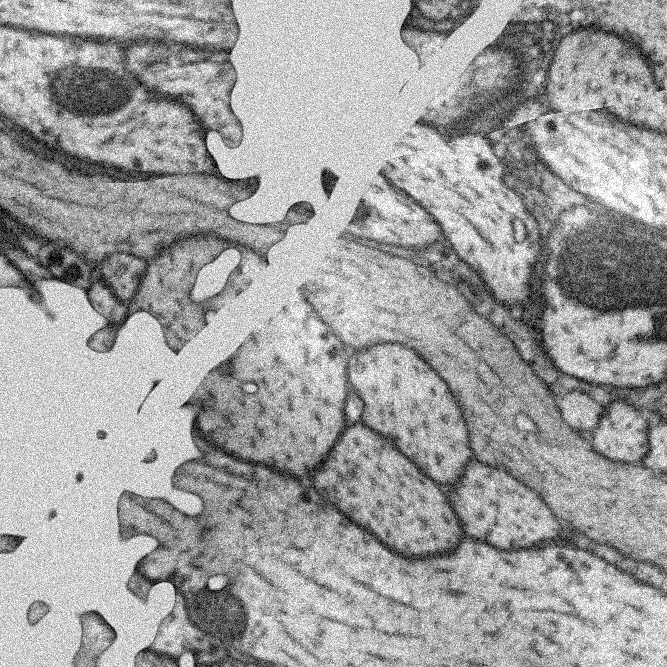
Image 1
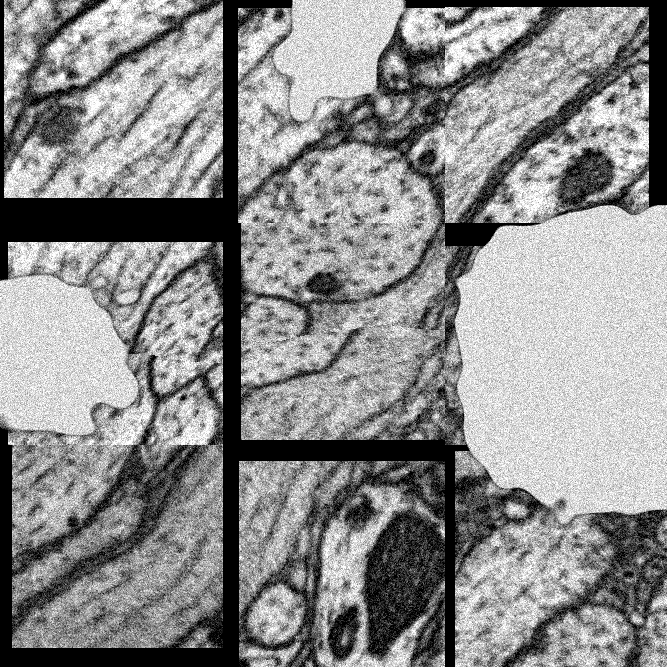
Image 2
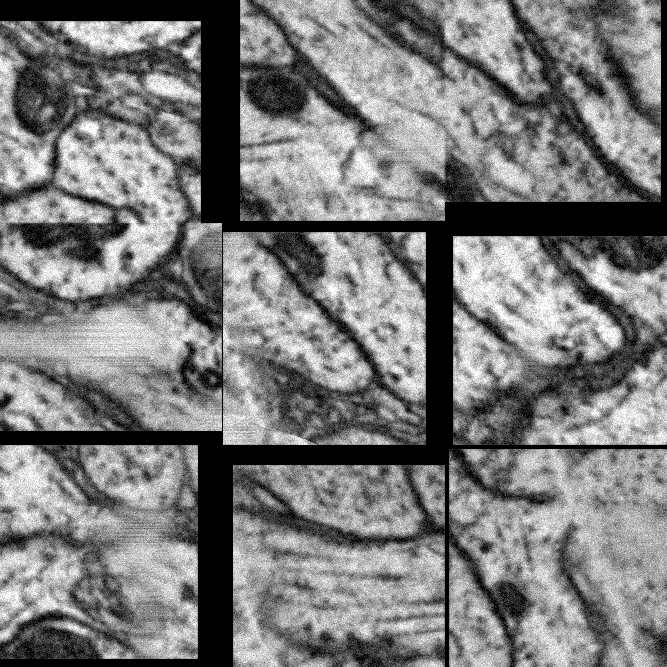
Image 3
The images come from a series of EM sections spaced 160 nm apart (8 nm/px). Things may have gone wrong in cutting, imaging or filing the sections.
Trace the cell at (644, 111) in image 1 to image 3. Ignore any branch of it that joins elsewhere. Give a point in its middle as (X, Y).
(127, 453)

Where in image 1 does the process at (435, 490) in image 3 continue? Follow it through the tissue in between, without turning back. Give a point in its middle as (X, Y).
(492, 506)

